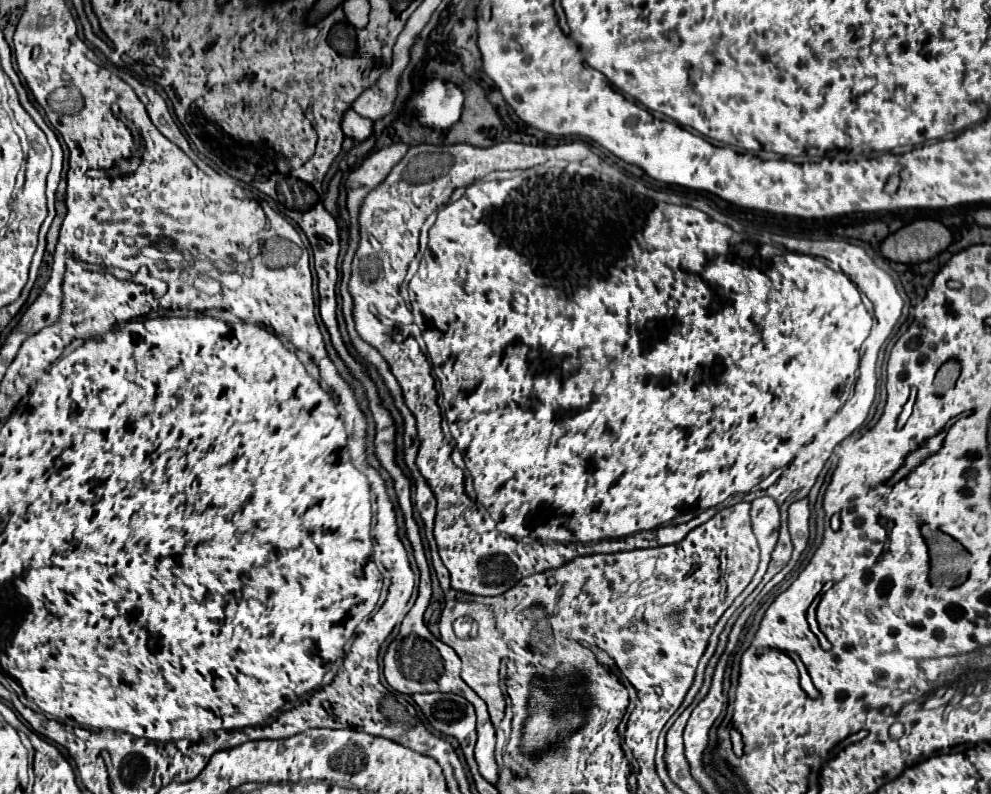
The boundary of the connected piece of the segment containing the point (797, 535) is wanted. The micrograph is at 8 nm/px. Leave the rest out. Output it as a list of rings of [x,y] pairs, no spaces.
[[[802,498],[788,508],[788,530],[794,544],[792,558],[798,558],[808,544],[808,518],[810,518],[808,498]]]

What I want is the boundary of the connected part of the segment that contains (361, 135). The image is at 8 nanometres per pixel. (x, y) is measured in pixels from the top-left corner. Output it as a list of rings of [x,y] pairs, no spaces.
[[[350,110],[350,114],[346,114],[346,118],[342,120],[342,130],[354,142],[364,142],[374,134],[374,124],[368,122],[366,118],[354,114],[354,110]]]

